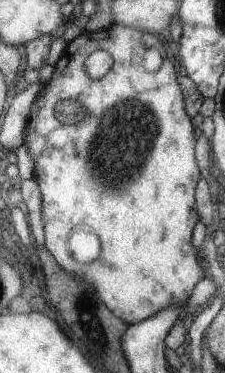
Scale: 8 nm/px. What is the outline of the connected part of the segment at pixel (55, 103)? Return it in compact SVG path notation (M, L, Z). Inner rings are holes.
M111 24L100 32L77 32L63 48L49 80L42 84L32 101L23 140L34 163L32 180L37 184L41 198L45 247L58 266L81 277L82 282L90 285L98 298L127 325L150 319L166 307L184 305L194 284L204 276L190 244L190 234L198 220L198 214L192 214L192 206L200 172L192 150L194 128L184 112L172 64L162 62L158 70L150 72L160 76L138 76L138 80L134 80L136 70L128 70L132 58L128 54L142 55L148 48L155 49L165 58L160 40L148 32L120 24ZM94 50L106 50L113 60L110 70L97 79L91 79L84 68L84 60ZM60 125L69 126L68 142L62 148L52 148L46 144L46 136ZM80 230L94 232L100 238L99 253L92 262L75 262L69 252L69 236Z

